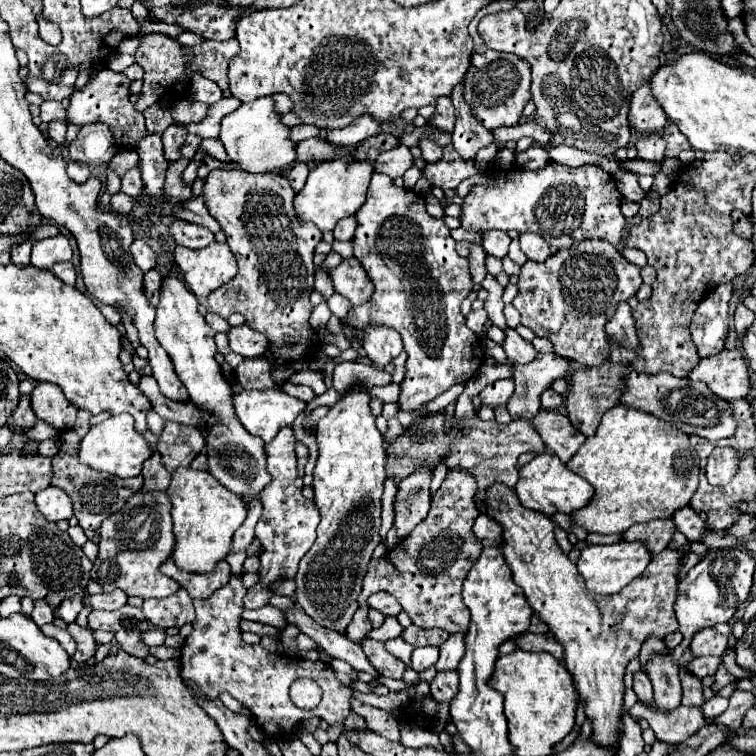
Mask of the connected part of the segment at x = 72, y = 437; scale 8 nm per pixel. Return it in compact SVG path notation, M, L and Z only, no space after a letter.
M64 431L60 435L60 451L58 455L52 459L52 485L54 487L62 487L70 499L74 501L74 515L78 517L78 525L82 529L100 529L102 521L108 515L114 515L116 511L120 511L124 507L124 503L136 493L140 491L140 487L144 485L144 477L128 477L128 479L120 479L116 475L110 473L102 473L102 471L94 471L86 465L82 465L78 461L78 457L70 451L78 451L78 437L74 431Z

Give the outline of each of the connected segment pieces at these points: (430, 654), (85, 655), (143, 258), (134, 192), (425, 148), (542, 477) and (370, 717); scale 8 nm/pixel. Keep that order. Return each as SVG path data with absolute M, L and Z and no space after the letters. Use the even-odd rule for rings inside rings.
M418 647L412 651L412 661L410 661L410 667L416 671L416 673L422 673L426 671L428 667L436 665L438 661L438 647Z
M70 623L68 625L68 633L74 637L74 641L78 645L72 659L76 663L80 663L80 665L86 663L86 659L90 659L94 655L94 651L96 651L96 641L92 637L92 631L86 629L86 627L80 627L78 623Z
M136 239L134 243L132 243L132 257L134 257L134 263L142 269L142 271L150 271L154 265L156 265L156 259L158 259L158 253L152 249L152 247L148 247L144 241L140 241L140 239Z
M132 169L132 171L128 171L124 177L122 177L122 191L128 195L128 197L132 197L132 199L136 199L140 193L142 193L142 177L140 177L140 173L138 173L138 169Z
M426 137L420 139L420 149L422 149L422 157L428 163L436 163L436 159L440 159L440 155L442 155L442 147L438 147L434 141L430 141Z
M552 453L538 455L538 457L534 457L534 461L520 467L520 479L518 479L514 491L524 507L540 511L540 513L558 513L558 511L572 513L572 511L584 507L594 495L592 485L588 481L584 481L582 477L578 477L576 473L568 471L568 467L564 463L560 463L560 459L556 459L556 455L552 455Z
M352 699L352 709L366 719L370 731L374 731L390 741L400 741L400 727L388 711L382 711L382 709L370 707L370 705L362 705L356 699Z

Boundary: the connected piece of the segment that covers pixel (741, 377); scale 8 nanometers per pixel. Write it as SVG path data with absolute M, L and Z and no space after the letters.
M720 351L720 355L712 355L708 359L700 359L700 363L688 373L690 381L702 381L708 385L708 389L720 397L720 399L746 399L750 391L750 381L748 381L748 369L744 363L744 357L738 351Z

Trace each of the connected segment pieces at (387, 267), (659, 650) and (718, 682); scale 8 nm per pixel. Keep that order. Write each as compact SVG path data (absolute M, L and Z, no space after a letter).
M374 173L370 187L368 187L368 197L364 205L356 211L356 235L354 235L354 257L362 263L366 269L370 281L374 283L374 293L372 297L358 307L352 307L346 315L346 323L354 325L358 329L370 327L370 325L382 325L382 327L392 327L402 335L404 341L404 351L408 353L408 373L406 379L402 381L402 395L400 395L400 409L402 411L418 411L422 405L428 401L436 399L444 391L424 391L424 365L438 367L440 375L456 375L458 381L468 381L476 371L478 371L478 361L484 359L484 349L482 341L466 327L466 319L460 313L460 303L472 293L472 275L470 275L470 265L466 257L460 257L454 251L454 239L450 235L450 229L444 225L442 219L436 219L428 215L424 197L406 191L394 185L394 181L388 175Z
M653 636L649 637L642 645L640 650L640 669L645 671L645 665L652 655L666 655L670 653L670 649L666 646L663 639Z
M723 654L721 656L722 663L720 663L720 667L718 668L718 671L714 675L715 681L714 684L712 685L712 689L714 690L715 695L718 695L718 692L725 687L726 685L735 682L735 678L727 672L727 670L723 666L723 659L724 659Z

